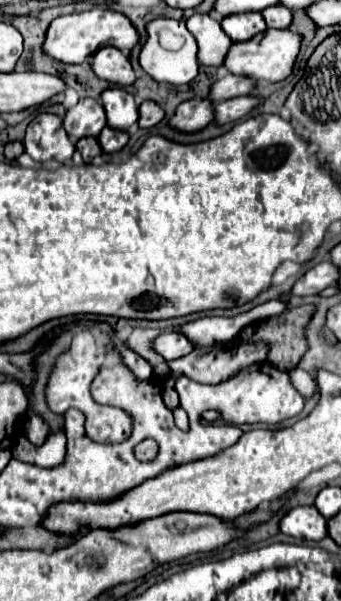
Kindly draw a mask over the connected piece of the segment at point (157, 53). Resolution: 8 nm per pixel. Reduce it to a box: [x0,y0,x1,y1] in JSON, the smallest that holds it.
[138,19,200,85]

